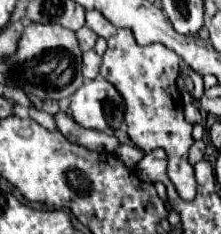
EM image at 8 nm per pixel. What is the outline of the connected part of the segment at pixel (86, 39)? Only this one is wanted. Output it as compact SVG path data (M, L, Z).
M80 27L80 29L76 31L76 37L78 37L78 41L80 41L80 49L82 49L82 51L94 49L94 43L96 43L96 39L98 39L98 35L96 35L92 29L88 29L88 27Z

